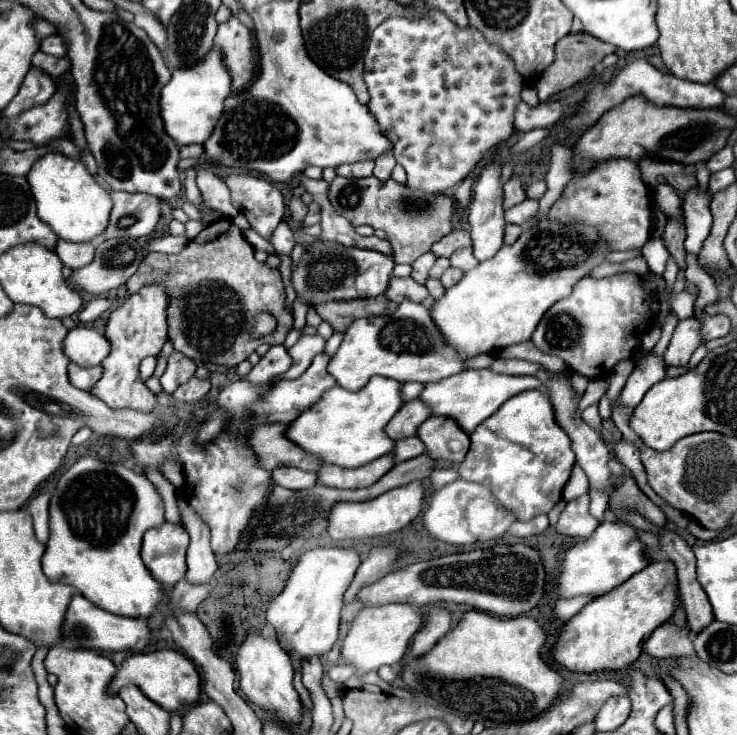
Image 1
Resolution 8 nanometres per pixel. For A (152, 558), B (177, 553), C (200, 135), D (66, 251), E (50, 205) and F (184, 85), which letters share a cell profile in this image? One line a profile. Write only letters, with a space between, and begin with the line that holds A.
A B
C F
D
E

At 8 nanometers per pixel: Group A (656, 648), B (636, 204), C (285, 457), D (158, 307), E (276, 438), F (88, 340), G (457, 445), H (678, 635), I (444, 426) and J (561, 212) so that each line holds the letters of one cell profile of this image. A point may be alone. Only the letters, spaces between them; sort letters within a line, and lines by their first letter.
A H
B J
C E
D
F
G I

